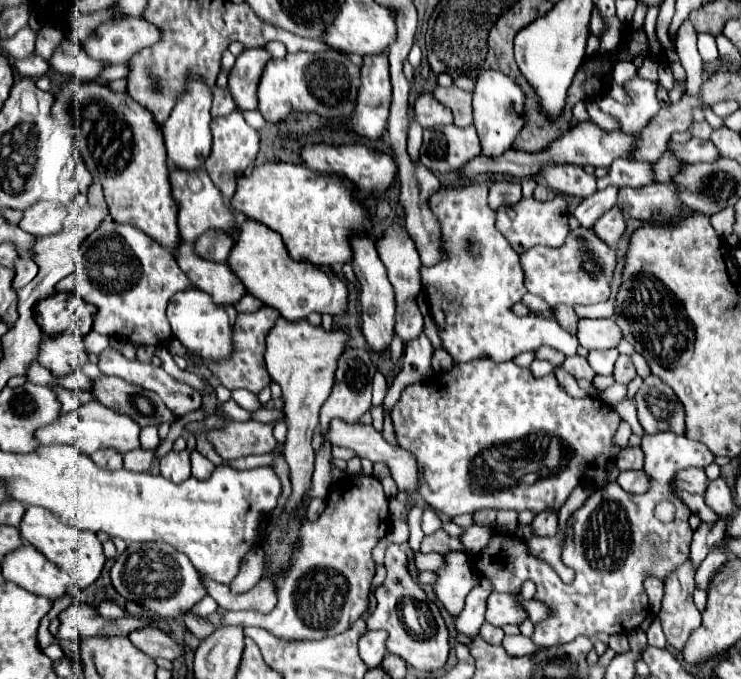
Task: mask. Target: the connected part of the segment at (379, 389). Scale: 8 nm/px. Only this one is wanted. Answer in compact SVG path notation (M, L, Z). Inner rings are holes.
M376 372L372 378L372 405L380 406L383 404L389 384L386 378L380 373Z

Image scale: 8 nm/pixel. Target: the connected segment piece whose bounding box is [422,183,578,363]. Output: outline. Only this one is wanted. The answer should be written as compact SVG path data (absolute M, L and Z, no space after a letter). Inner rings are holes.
M468 183L464 187L452 187L448 195L432 195L430 207L442 225L444 247L448 249L448 261L442 261L430 269L422 269L422 289L428 295L432 317L438 323L444 349L452 355L456 363L472 361L480 357L490 357L494 363L504 363L520 353L536 351L544 345L568 355L576 355L578 339L570 335L556 319L540 319L536 315L516 317L510 307L518 303L527 293L524 285L524 271L520 267L520 255L510 247L510 243L496 229L496 213L488 207L488 187L482 183Z

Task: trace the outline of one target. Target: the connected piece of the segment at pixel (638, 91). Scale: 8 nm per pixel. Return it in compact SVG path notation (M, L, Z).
M632 77L624 85L624 89L630 97L630 103L618 103L610 95L600 95L598 105L604 113L612 115L618 121L622 131L640 131L660 111L660 103L656 99L656 87L646 79Z

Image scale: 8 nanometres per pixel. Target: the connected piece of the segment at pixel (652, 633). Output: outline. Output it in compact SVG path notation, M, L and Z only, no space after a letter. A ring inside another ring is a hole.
M654 619L652 625L650 625L650 629L648 629L648 643L652 647L660 647L660 649L666 647L666 637L662 633L662 627L660 627L660 621L658 619Z

